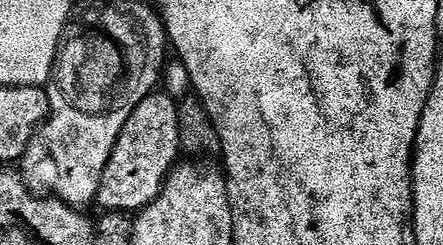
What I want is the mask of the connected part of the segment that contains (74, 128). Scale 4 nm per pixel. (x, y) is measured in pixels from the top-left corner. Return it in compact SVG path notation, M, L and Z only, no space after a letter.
M58 62L52 66L52 77L46 86L48 117L30 140L18 163L18 170L33 195L47 196L68 206L88 208L84 206L96 202L102 172L110 160L114 144L126 120L130 120L134 108L138 108L140 102L131 102L129 106L112 106L112 110L82 110L61 86L61 67L62 64Z

